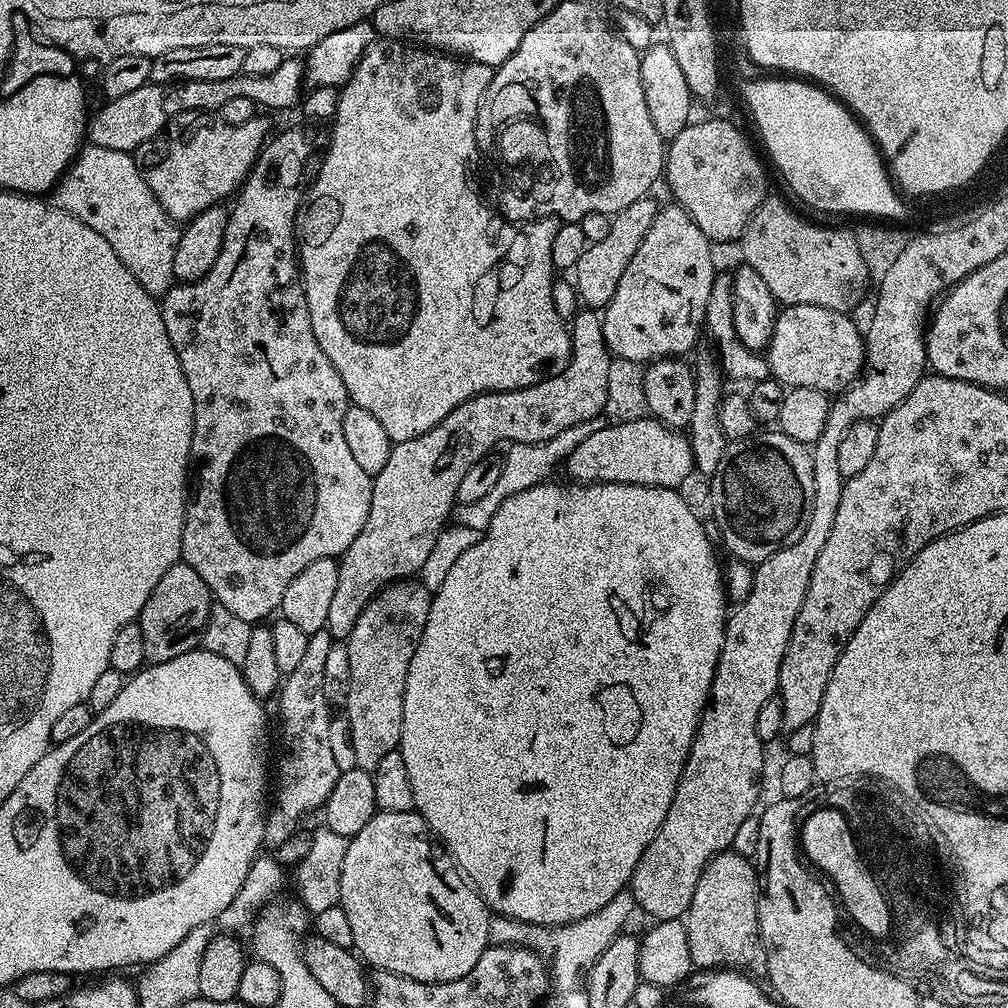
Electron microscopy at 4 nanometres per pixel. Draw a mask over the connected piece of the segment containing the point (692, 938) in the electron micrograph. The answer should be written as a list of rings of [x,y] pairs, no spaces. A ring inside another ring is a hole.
[[[731,850],[720,852],[702,870],[684,920],[690,958],[697,969],[737,969],[748,974],[767,969],[768,952],[760,939],[757,895],[758,873],[747,856]]]

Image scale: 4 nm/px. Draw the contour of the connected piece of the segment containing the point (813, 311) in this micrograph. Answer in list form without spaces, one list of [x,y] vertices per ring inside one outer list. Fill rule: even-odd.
[[[789,304],[781,307],[766,349],[769,373],[788,388],[809,388],[829,394],[843,392],[860,379],[866,367],[866,336],[852,318],[849,313],[835,312],[826,306]]]

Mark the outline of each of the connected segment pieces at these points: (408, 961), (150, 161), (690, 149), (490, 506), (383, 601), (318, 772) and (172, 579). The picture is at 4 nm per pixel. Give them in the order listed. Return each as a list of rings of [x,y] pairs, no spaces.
[[[377,811],[375,816],[358,830],[358,834],[351,836],[346,850],[346,862],[342,862],[342,878],[340,879],[340,908],[346,910],[346,919],[350,922],[354,933],[352,948],[358,953],[361,961],[365,965],[381,972],[393,972],[402,974],[406,978],[414,978],[418,982],[450,982],[454,978],[462,978],[462,974],[470,974],[474,970],[474,962],[482,958],[482,954],[490,947],[490,937],[488,931],[492,925],[490,919],[490,909],[484,903],[482,897],[476,893],[467,876],[460,871],[456,861],[448,855],[443,844],[436,839],[430,831],[428,823],[421,818],[419,812],[382,812]]]
[[[200,114],[195,117],[193,132],[183,136],[172,126],[143,144],[138,150],[140,171],[170,219],[187,222],[202,210],[217,207],[239,189],[269,139],[264,116],[257,114],[250,122],[231,124],[216,114]]]
[[[698,120],[690,122],[667,145],[663,175],[666,180],[668,176],[671,199],[694,218],[709,242],[736,242],[758,206],[770,195],[768,176],[751,142],[730,121]]]
[[[599,415],[595,416],[593,420],[582,422],[578,426],[570,426],[570,430],[562,430],[562,434],[554,434],[554,438],[550,438],[546,442],[509,443],[507,445],[508,452],[503,453],[502,475],[495,480],[494,487],[484,497],[478,498],[478,502],[456,504],[453,507],[451,519],[458,526],[467,526],[469,530],[478,530],[483,534],[490,526],[498,506],[502,506],[502,502],[506,502],[506,498],[510,498],[514,494],[522,494],[522,490],[530,490],[530,486],[535,484],[545,483],[551,477],[548,475],[551,474],[552,470],[559,464],[561,467],[574,448],[579,446],[585,438],[590,438],[590,434],[594,434],[594,430],[602,430],[605,423],[605,417]]]
[[[405,578],[388,584],[377,592],[375,598],[358,614],[354,630],[349,634],[348,647],[348,732],[352,735],[352,756],[355,767],[364,772],[375,772],[378,762],[386,754],[397,751],[402,738],[402,706],[406,694],[406,674],[410,670],[410,658],[418,650],[422,630],[426,630],[426,618],[430,618],[432,593],[419,579]]]
[[[328,631],[311,633],[306,642],[306,654],[294,671],[283,677],[278,693],[280,700],[280,761],[274,764],[274,799],[264,817],[264,844],[275,850],[282,846],[301,827],[300,819],[312,811],[323,809],[334,782],[338,782],[342,764],[336,761],[332,749],[332,716],[328,713],[328,696],[324,693],[324,675],[328,672],[328,655],[332,652],[334,638]]]
[[[181,562],[170,566],[170,570],[162,574],[158,586],[150,590],[150,598],[146,598],[146,606],[142,606],[138,617],[146,646],[147,663],[170,662],[170,658],[197,651],[201,647],[201,633],[207,625],[213,607],[212,592],[190,565]]]

